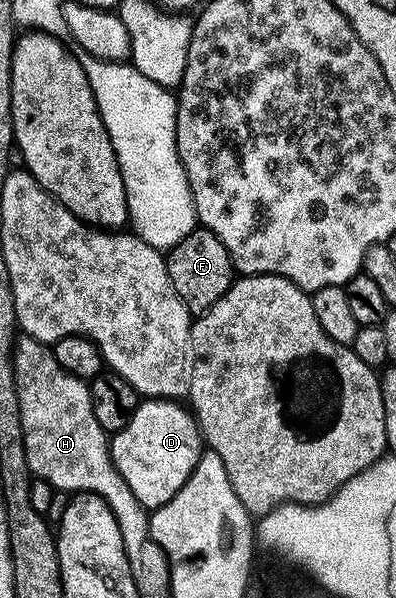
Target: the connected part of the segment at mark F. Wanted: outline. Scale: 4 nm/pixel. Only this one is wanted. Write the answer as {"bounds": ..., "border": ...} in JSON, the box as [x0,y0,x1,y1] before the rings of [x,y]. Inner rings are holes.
{"bounds":[166,227,237,315],"border":[[[202,227],[196,228],[177,248],[170,250],[166,259],[169,279],[173,279],[177,295],[181,295],[185,307],[189,307],[192,315],[210,311],[213,303],[221,300],[237,280],[237,270],[225,243],[221,243],[213,231]]]}

